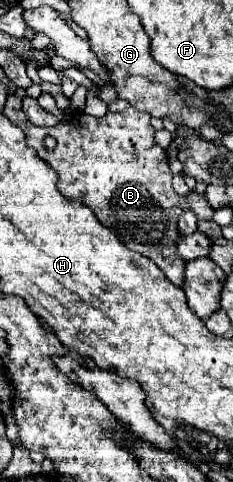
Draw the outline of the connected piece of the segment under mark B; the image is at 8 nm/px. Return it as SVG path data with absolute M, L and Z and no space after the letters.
M130 106L124 112L108 112L102 118L96 118L96 116L90 116L84 112L78 112L72 118L84 118L84 124L64 120L52 128L48 128L48 134L54 136L58 142L56 150L50 152L42 146L46 130L40 130L40 128L24 128L26 136L28 136L28 146L32 146L38 152L38 156L58 172L58 176L60 176L58 190L64 196L78 198L88 208L92 208L96 218L106 228L110 228L130 250L140 252L146 258L154 260L162 268L162 272L168 276L170 282L174 282L176 286L182 286L184 260L176 254L176 248L174 248L178 238L180 238L176 222L178 222L178 216L182 212L192 210L192 208L194 208L194 214L198 216L198 220L210 220L214 214L214 208L208 206L206 194L194 192L188 196L180 196L174 192L168 156L166 156L166 150L162 146L158 146L154 140L154 128L150 126L150 114L148 112L140 112L140 110Z

